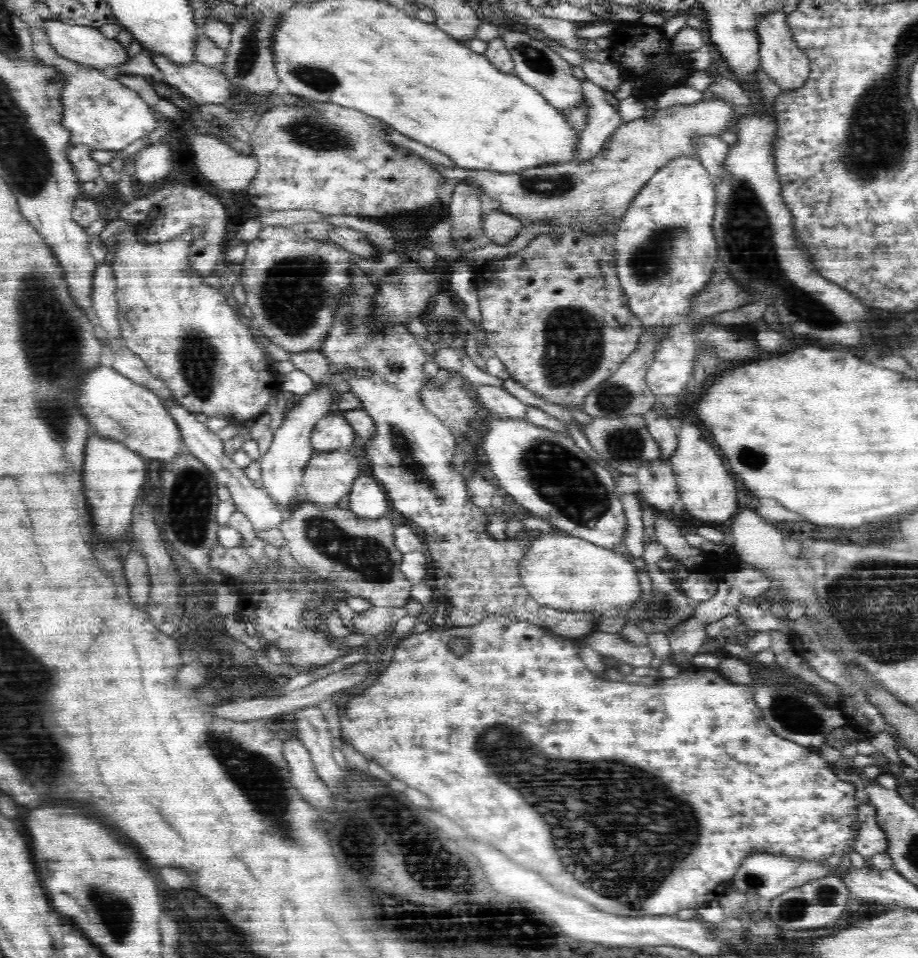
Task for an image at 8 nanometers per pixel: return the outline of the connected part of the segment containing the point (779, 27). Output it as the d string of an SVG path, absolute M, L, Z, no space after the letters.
M778 12L773 16L766 17L760 24L761 35L761 68L768 74L768 78L780 88L780 90L796 90L800 88L811 73L809 56L802 51L799 44L794 40L788 25L787 15Z

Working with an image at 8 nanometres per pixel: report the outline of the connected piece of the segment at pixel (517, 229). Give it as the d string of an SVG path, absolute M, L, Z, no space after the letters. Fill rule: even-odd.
M493 210L488 216L482 216L481 233L492 243L507 244L520 234L524 221L510 212Z

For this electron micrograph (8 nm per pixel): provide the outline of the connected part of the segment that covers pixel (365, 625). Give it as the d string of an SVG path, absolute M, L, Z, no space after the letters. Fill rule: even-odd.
M372 606L365 613L355 614L352 620L354 632L362 630L363 634L377 640L406 615L408 610L404 606Z

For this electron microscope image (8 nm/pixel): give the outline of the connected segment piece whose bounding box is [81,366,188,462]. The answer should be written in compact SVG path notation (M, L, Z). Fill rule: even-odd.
M110 367L96 368L81 386L81 406L91 422L91 430L123 442L150 459L170 461L188 452L181 427L164 402L154 393L136 385Z

